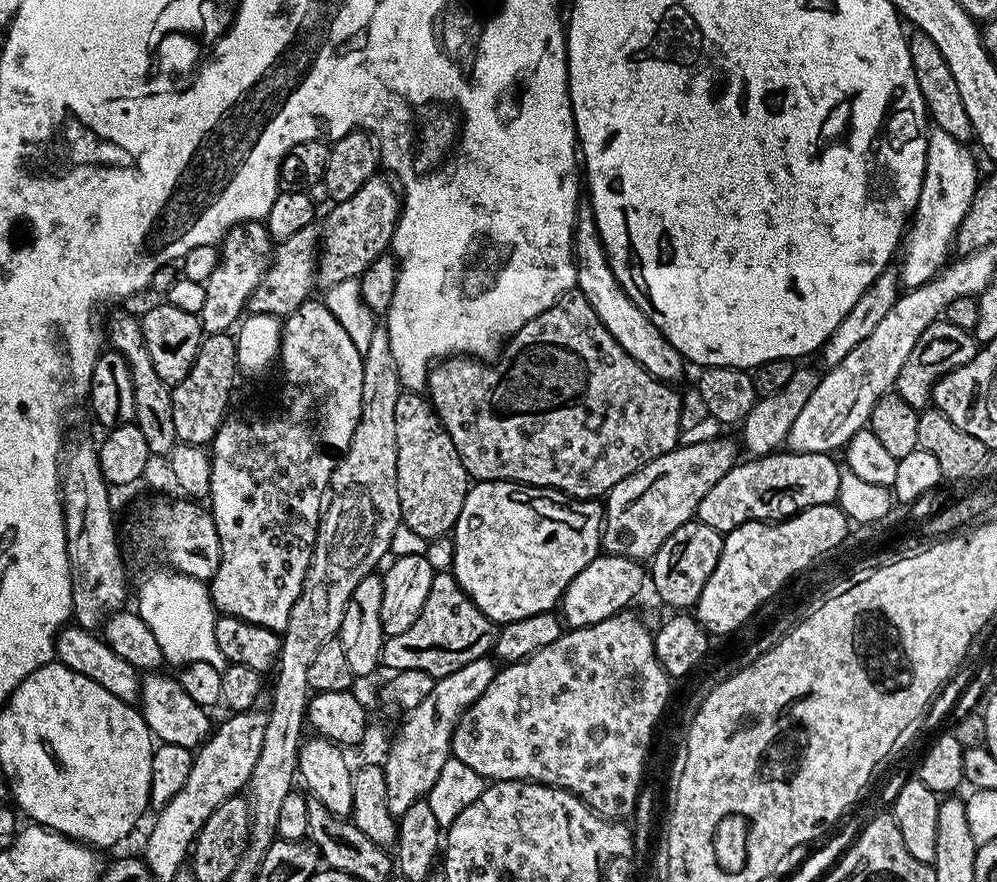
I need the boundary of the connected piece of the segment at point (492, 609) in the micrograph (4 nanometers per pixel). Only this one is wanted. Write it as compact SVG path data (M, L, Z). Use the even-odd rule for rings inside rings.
M482 480L473 483L465 496L462 512L458 515L455 528L450 532L450 539L452 538L452 565L450 565L450 571L456 578L456 585L472 599L474 604L478 606L478 610L482 610L482 614L486 614L486 618L493 620L497 626L509 624L518 618L530 618L530 614L553 611L561 603L563 594L574 576L586 569L592 559L601 555L602 537L606 527L604 510L605 505L599 499L578 500L574 496L568 496L564 492L559 492L553 488L539 488L533 484L519 484L513 480Z

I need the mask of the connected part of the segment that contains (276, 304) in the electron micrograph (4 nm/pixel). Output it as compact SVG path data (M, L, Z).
M315 223L298 230L291 238L279 241L272 253L272 263L266 274L262 274L262 282L250 294L247 311L251 315L266 314L281 318L294 314L298 306L302 306L313 295L312 288L317 287L316 266L322 251L322 232Z

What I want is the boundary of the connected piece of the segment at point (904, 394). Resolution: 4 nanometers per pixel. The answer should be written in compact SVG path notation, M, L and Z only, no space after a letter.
M947 318L935 320L926 330L922 330L918 342L914 342L914 350L910 350L910 358L902 366L894 385L894 391L917 410L929 407L932 398L932 387L950 370L970 362L978 351L978 341L969 329L954 326Z

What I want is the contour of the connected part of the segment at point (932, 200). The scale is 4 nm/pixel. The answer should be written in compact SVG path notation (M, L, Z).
M932 126L928 129L926 146L926 170L922 178L922 190L918 194L916 211L910 217L906 235L902 240L904 261L898 267L900 283L905 289L917 288L932 280L949 263L948 251L953 251L956 231L970 210L970 202L976 193L978 175L976 160L965 141L946 134L946 130Z

